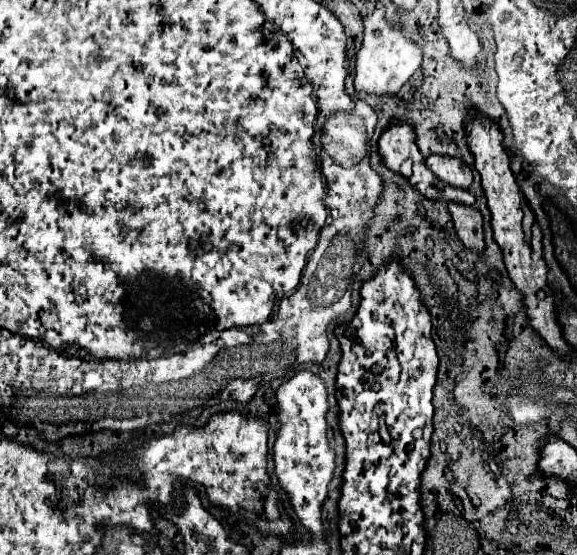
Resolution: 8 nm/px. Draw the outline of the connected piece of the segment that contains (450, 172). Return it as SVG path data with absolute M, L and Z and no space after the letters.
M432 154L426 158L426 166L446 184L454 184L458 188L470 188L472 184L472 170L460 158Z

